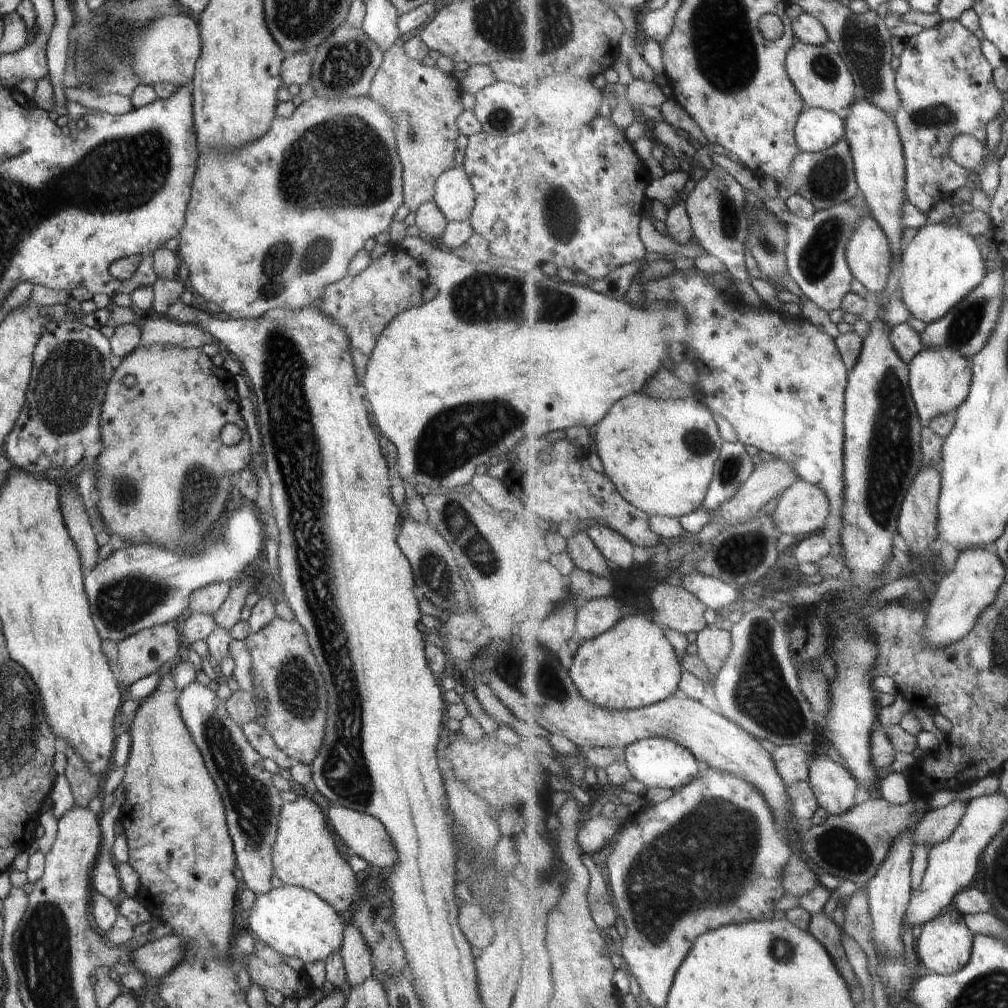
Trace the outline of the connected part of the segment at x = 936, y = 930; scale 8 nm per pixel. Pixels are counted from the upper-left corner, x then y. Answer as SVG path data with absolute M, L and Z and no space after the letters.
M959 909L957 912L946 912L946 914L923 926L922 934L917 940L917 952L920 961L932 973L940 975L960 973L971 962L975 950L975 936L975 933L968 926L968 922L966 922L966 915Z

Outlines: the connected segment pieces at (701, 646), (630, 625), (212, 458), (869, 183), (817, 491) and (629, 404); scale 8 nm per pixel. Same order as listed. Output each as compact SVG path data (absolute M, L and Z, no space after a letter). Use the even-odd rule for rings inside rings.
M714 626L704 628L698 633L697 646L699 656L710 666L714 677L717 678L732 655L734 644L731 632Z
M635 614L599 638L586 641L578 649L570 672L590 702L611 710L633 710L656 705L676 695L681 690L685 669L666 636L663 623Z
M154 344L146 347L137 347L133 352L130 352L126 358L122 358L122 363L115 369L114 374L108 382L106 396L102 404L102 412L100 412L100 429L102 438L102 452L98 454L98 478L96 478L96 490L98 490L98 514L102 518L102 522L106 525L108 534L116 534L127 544L158 544L164 548L176 548L176 550L196 550L198 544L202 542L202 538L210 532L210 528L214 526L214 522L228 512L231 506L226 506L228 498L230 498L232 484L231 477L234 472L239 472L249 468L251 460L250 436L247 432L247 426L240 414L239 398L236 386L233 386L233 376L228 374L226 378L216 376L218 367L213 364L213 361L200 349L196 348L180 348L180 346L162 346L162 344ZM127 375L136 376L136 384L133 387L127 387L123 379ZM226 424L235 424L240 426L242 430L242 440L240 444L234 446L225 446L220 440L220 434Z
M866 98L857 99L856 104L844 115L847 122L847 138L850 140L852 153L855 155L857 178L862 195L870 206L872 216L891 239L892 256L894 256L892 268L896 268L896 265L899 264L898 256L905 252L904 250L901 251L901 246L904 231L908 228L907 223L904 222L904 206L908 204L907 154L898 124L896 124L894 115L888 114L886 110L880 109L880 106L876 106L874 102L866 100Z
M800 478L776 501L770 514L774 516L774 522L776 526L780 526L782 533L793 535L799 541L807 536L821 533L826 528L828 516L832 514L832 500L822 486Z
M645 391L618 402L608 417L594 429L594 439L605 473L628 502L648 512L650 517L667 516L679 519L703 507L725 444L711 408L699 395L688 399L658 399Z

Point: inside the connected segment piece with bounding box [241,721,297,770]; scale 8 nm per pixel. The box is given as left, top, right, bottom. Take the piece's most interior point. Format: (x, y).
(258, 738)

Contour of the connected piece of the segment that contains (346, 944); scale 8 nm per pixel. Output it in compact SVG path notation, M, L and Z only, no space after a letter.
M345 917L345 928L340 956L344 960L347 987L360 986L366 978L374 974L372 966L372 952L364 942L360 930Z

